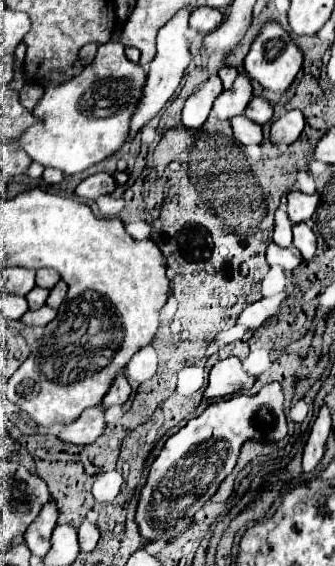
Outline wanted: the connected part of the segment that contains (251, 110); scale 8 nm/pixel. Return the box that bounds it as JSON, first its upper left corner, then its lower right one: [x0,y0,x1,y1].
[245,97,273,125]

